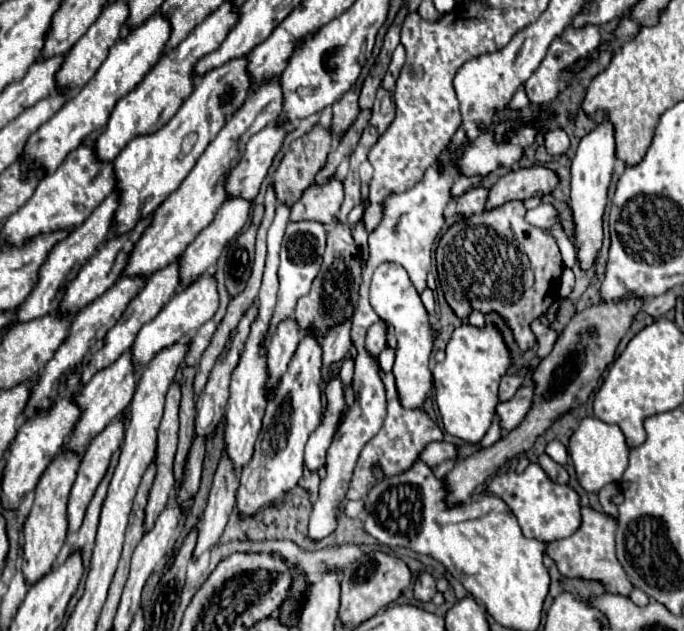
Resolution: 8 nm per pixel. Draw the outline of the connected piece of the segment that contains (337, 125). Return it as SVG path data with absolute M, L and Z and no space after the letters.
M351 89L347 91L339 101L333 103L333 133L337 135L343 135L349 125L357 119L359 115L359 93L356 90Z

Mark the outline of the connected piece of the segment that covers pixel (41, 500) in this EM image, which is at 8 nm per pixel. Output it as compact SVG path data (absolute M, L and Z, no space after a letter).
M61 453L57 459L45 469L41 475L37 487L35 487L35 501L31 507L31 513L23 525L23 559L21 559L21 571L25 577L27 585L37 583L43 575L51 571L51 565L61 551L67 535L67 499L69 499L69 489L73 485L73 477L77 475L77 465L81 457L75 453Z

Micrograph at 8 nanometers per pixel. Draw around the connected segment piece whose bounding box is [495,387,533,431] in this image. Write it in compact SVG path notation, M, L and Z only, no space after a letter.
M519 387L509 401L501 401L495 409L501 429L505 431L515 429L523 421L525 413L529 411L531 399L533 399L533 387Z

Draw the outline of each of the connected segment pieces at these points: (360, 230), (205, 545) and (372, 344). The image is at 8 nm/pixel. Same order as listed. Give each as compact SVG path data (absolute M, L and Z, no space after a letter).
M359 221L357 225L355 225L355 229L353 229L353 239L357 241L357 245L361 247L361 257L363 257L363 261L367 259L367 231L365 231L365 225L363 225L363 221Z
M223 451L215 477L213 477L207 507L197 525L199 537L197 537L197 545L193 553L195 557L199 557L203 551L209 551L219 541L225 529L225 523L233 511L233 505L235 505L237 487L239 487L239 477L233 469L233 461L229 459L227 451Z
M379 323L371 325L369 331L367 331L367 337L365 337L365 349L371 357L377 357L383 349L387 347L387 341L385 341L385 331L381 329Z

